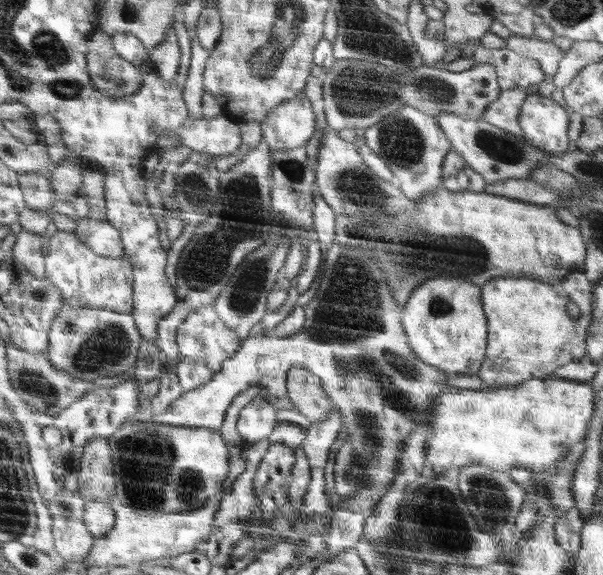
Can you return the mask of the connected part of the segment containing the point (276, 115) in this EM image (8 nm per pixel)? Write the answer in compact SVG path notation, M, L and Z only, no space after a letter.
M307 97L279 103L260 120L260 124L263 141L275 151L306 146L316 132L315 114Z

